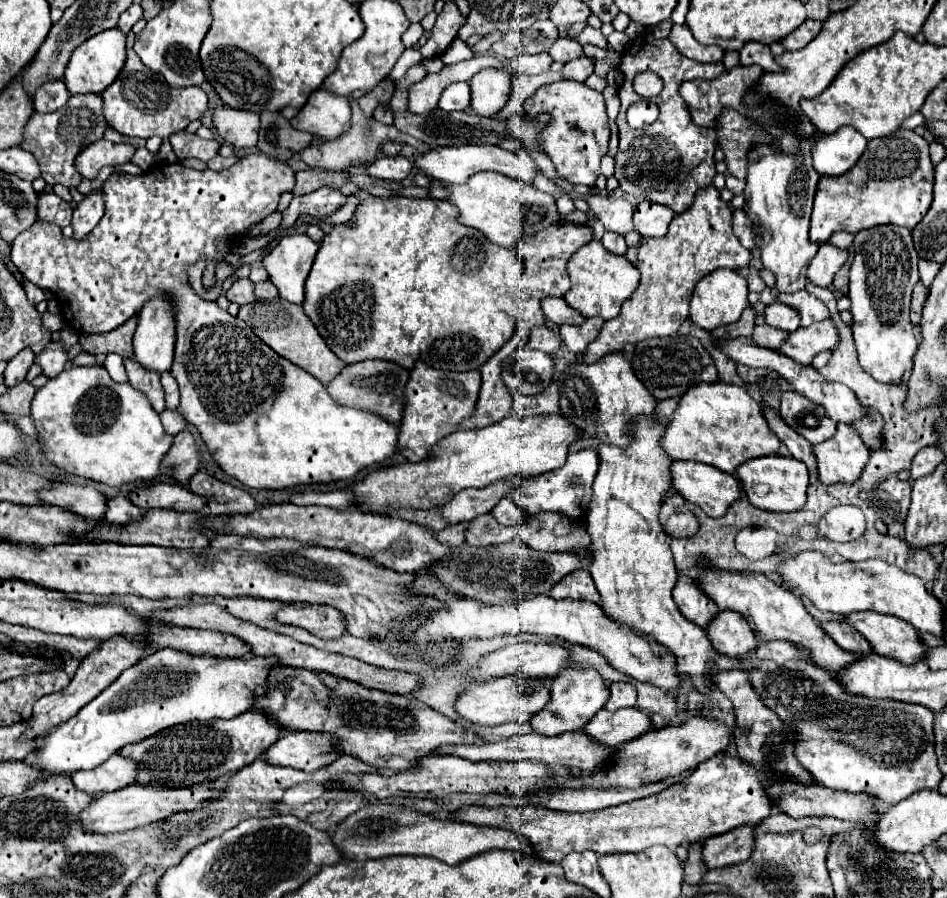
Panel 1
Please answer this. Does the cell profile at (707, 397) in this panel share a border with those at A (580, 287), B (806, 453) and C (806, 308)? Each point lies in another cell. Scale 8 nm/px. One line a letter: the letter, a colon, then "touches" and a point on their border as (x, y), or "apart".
A: apart
B: touches (769, 424)
C: apart

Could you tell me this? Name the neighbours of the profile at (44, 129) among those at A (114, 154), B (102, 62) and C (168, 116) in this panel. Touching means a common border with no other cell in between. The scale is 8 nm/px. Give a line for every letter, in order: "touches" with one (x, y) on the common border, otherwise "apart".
A: touches (79, 154)
B: touches (86, 93)
C: touches (102, 110)

